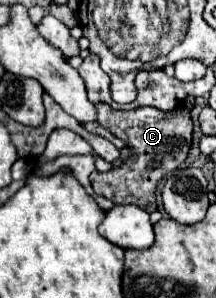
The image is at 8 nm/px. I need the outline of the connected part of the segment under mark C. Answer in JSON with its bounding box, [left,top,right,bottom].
[91,104,191,212]

